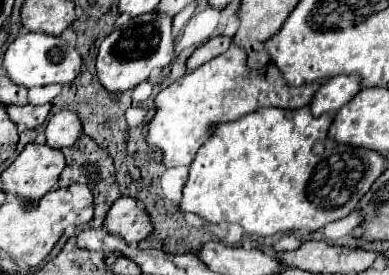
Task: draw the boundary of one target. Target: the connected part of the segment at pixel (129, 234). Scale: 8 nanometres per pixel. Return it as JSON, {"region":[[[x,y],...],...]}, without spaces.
{"region":[[[128,196],[118,198],[110,206],[103,228],[109,233],[122,236],[128,244],[140,242],[152,230],[146,212],[136,206],[134,198]]]}

